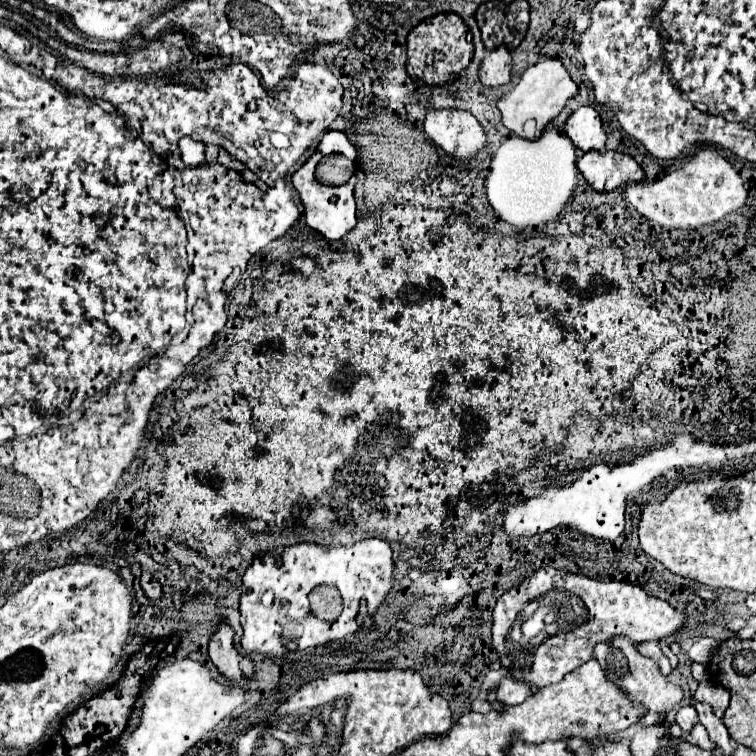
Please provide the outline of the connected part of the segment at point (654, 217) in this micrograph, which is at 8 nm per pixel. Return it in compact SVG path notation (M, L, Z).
M709 148L697 152L685 166L657 182L629 184L625 194L641 216L665 228L699 228L713 224L731 212L739 212L747 204L747 188L735 166Z

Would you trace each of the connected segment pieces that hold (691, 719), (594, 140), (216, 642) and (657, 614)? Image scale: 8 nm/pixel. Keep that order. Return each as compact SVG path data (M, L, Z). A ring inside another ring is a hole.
M683 706L683 708L679 708L675 722L681 726L683 736L687 736L687 734L691 732L691 728L697 724L697 710L695 710L693 706Z
M591 106L577 108L569 116L569 120L565 124L565 134L571 138L575 148L579 148L581 152L605 150L607 136L605 136L605 130L603 130L603 122Z
M219 624L215 636L211 638L209 656L221 676L225 676L227 680L241 682L253 678L255 674L253 662L233 648L233 630L227 624Z
M545 566L537 570L531 578L521 582L521 586L505 592L493 610L493 648L501 656L501 666L511 668L511 676L515 680L525 680L535 688L543 688L543 684L555 684L565 674L573 672L577 666L585 664L593 658L593 650L599 642L615 640L617 636L627 636L635 644L643 642L661 642L665 638L673 638L683 630L687 622L685 612L677 612L667 602L647 594L637 584L625 582L599 582L591 580L583 574L571 574L565 570L555 570ZM533 600L547 600L557 606L553 612L557 620L567 622L583 622L581 626L557 632L545 638L539 646L531 648L515 648L509 640L511 628L515 626L515 618L521 612L521 606L527 606Z

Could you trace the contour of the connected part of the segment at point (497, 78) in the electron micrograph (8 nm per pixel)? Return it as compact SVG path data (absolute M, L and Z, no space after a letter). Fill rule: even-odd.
M505 48L493 50L479 68L479 78L485 86L501 86L511 80L511 58Z

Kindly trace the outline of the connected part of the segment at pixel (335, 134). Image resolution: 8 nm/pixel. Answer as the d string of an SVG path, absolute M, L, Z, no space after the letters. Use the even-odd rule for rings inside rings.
M337 130L327 132L317 149L320 152L322 151L324 156L339 152L339 154L345 154L347 158L351 158L351 160L357 158L357 148L351 144L345 133Z

